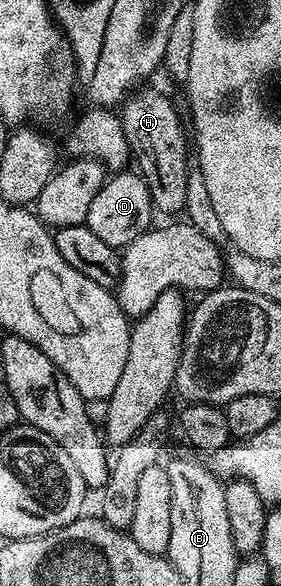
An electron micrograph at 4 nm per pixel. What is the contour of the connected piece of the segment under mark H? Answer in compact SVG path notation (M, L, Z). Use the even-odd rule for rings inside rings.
M140 87L132 91L121 105L121 119L123 122L123 133L129 142L134 159L139 159L138 167L141 175L147 181L151 191L151 202L156 213L159 212L179 212L182 213L187 207L187 144L189 148L189 138L183 134L183 126L179 122L179 114L171 105L171 100L167 96L162 96L159 92L154 92L151 88Z

